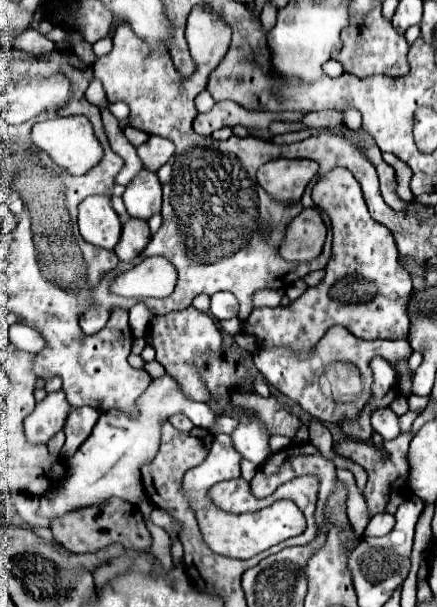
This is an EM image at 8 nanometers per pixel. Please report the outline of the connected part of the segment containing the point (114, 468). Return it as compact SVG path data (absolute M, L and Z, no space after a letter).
M165 374L163 378L155 378L149 384L147 392L143 392L143 396L139 398L139 416L135 420L123 416L123 412L105 412L99 416L91 436L83 442L75 456L67 460L69 470L61 486L41 498L39 516L53 520L55 516L63 516L69 510L105 504L111 498L135 502L143 494L139 468L147 464L147 460L151 460L159 450L161 422L173 416L175 412L183 412L199 428L205 430L217 428L217 412L209 404L187 400L169 374Z

